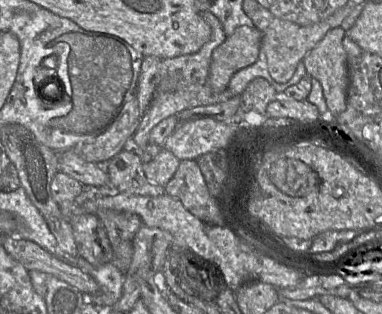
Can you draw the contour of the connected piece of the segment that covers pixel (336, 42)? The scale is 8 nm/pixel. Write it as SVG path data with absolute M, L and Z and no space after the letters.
M340 26L330 29L303 59L307 74L321 83L329 116L334 120L347 106L349 74L343 46L345 35Z

